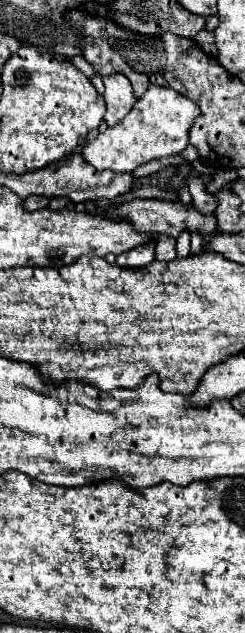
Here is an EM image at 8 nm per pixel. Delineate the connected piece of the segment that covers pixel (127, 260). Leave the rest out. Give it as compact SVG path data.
M152 240L150 244L142 244L132 248L130 252L122 252L122 256L118 256L116 262L122 268L142 268L154 260L154 248L156 248L156 242Z

